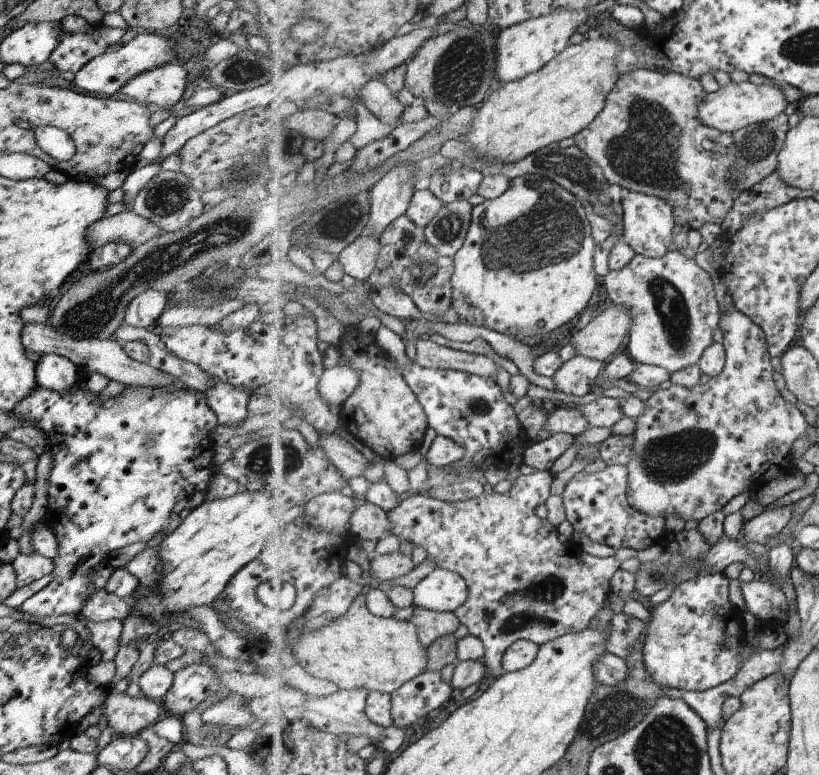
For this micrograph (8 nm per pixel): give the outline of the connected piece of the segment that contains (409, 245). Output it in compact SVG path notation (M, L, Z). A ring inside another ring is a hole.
M409 215L400 216L381 234L382 246L374 273L367 280L371 286L395 286L407 294L425 314L441 318L452 306L454 258L441 256L427 240L426 229L413 222Z

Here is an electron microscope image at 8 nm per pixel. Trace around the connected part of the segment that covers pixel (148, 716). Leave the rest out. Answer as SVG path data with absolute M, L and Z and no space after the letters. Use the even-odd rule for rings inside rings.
M106 692L102 700L102 714L106 720L106 726L114 730L116 736L137 735L146 725L153 724L157 714L161 710L161 703L151 699L130 697L126 693Z

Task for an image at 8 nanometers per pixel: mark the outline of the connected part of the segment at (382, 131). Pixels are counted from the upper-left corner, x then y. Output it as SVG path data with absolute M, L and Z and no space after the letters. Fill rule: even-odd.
M355 101L350 111L351 118L356 125L356 131L347 140L356 150L369 144L371 141L381 140L382 136L387 136L394 128L383 125L376 119L363 105L361 101Z

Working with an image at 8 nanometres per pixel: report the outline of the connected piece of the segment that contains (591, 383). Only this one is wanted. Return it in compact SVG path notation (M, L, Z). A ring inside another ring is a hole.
M574 356L565 361L561 368L552 376L554 388L563 394L585 396L597 384L606 364L582 356Z

